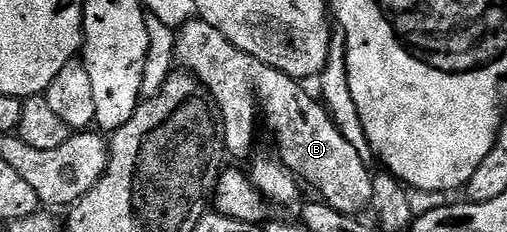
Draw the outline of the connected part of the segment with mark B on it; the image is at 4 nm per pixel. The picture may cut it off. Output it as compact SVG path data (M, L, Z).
M194 17L176 32L175 51L173 57L176 66L182 72L194 75L205 88L209 90L209 98L215 104L215 110L219 116L219 130L223 136L223 147L226 152L233 155L245 155L253 147L257 139L257 122L262 119L267 130L273 134L273 143L277 146L276 158L280 159L288 171L293 172L298 180L310 183L318 191L320 198L331 209L339 209L339 213L360 216L361 211L370 210L371 185L374 172L371 167L363 163L358 150L343 137L343 133L334 123L331 115L326 110L325 104L320 98L308 95L302 84L292 79L287 73L283 73L274 67L268 67L263 61L243 53L219 29L207 25L201 18Z

